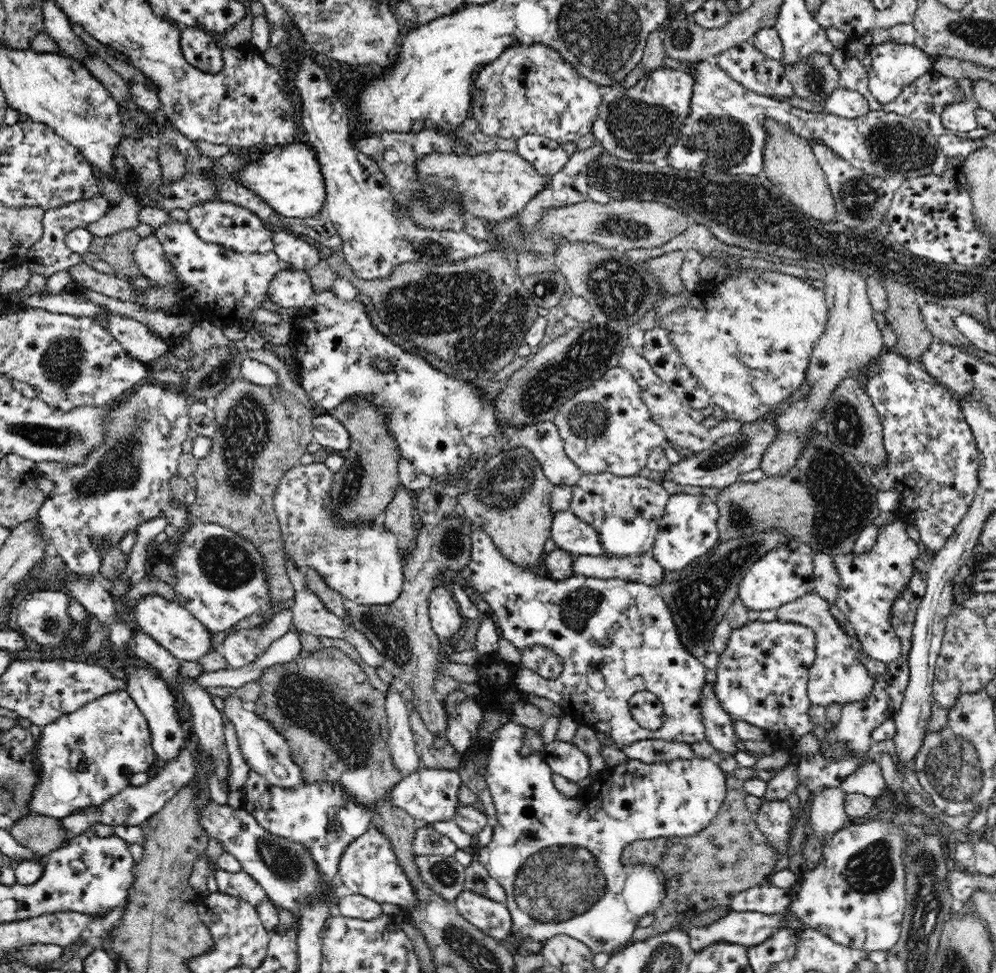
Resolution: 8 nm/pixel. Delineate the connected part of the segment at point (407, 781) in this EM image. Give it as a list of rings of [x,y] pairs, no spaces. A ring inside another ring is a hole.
[[[421,767],[414,774],[405,775],[403,780],[393,788],[390,797],[394,805],[402,807],[410,816],[421,824],[431,824],[439,820],[452,820],[458,804],[457,792],[462,784],[457,769],[430,769]]]

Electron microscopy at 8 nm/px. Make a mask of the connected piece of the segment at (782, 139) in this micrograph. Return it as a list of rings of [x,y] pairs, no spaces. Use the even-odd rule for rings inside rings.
[[[768,120],[766,129],[770,133],[770,140],[766,144],[763,170],[766,178],[781,192],[783,197],[797,206],[803,213],[813,219],[829,223],[837,214],[833,194],[829,189],[824,171],[814,156],[813,147],[806,144],[802,138],[785,132],[777,122]]]

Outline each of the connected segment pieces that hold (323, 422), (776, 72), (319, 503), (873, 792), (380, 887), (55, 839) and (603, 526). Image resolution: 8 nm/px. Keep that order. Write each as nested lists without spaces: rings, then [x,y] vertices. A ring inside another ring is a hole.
[[[330,414],[313,418],[313,438],[331,452],[346,450],[351,441],[347,428]]]
[[[742,42],[738,47],[732,47],[718,55],[719,66],[742,86],[748,87],[756,94],[766,95],[768,98],[783,101],[794,96],[794,89],[787,80],[787,76],[779,60],[768,58],[760,52],[752,42]]]
[[[314,462],[290,468],[278,483],[273,505],[285,539],[286,557],[291,556],[300,570],[316,570],[347,603],[367,608],[393,606],[405,580],[398,537],[381,521],[368,526],[339,526],[336,515],[332,517],[325,505],[334,475],[325,463]]]
[[[869,760],[868,763],[860,765],[854,773],[843,780],[840,788],[845,794],[856,793],[876,799],[886,788],[881,765],[875,760]]]
[[[370,825],[364,834],[347,846],[340,858],[337,871],[340,874],[340,880],[346,888],[350,888],[352,894],[360,894],[380,904],[384,902],[396,904],[404,909],[414,909],[420,906],[420,897],[418,897],[416,887],[397,862],[388,837],[378,832],[374,825]]]
[[[33,814],[16,822],[8,831],[21,846],[43,857],[62,849],[71,841],[61,819],[50,818],[49,815]]]
[[[607,472],[582,473],[571,489],[573,497],[569,511],[597,530],[606,556],[634,558],[653,550],[658,519],[664,515],[670,498],[662,482],[639,475],[622,477]]]

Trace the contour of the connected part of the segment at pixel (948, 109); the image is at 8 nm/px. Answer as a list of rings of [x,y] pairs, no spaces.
[[[969,78],[956,79],[963,97],[961,101],[958,99],[946,105],[940,113],[941,123],[953,132],[968,132],[977,126],[975,111],[979,105],[974,97],[972,81]]]

